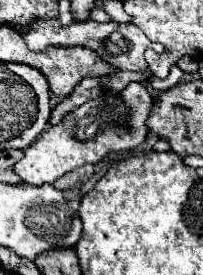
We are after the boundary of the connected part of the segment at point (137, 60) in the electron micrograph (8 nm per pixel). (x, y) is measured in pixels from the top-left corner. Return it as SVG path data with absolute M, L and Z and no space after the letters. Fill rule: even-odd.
M58 18L52 20L34 20L32 24L20 26L18 24L18 32L22 32L20 36L24 38L26 46L30 50L46 50L48 46L64 46L64 48L72 48L72 46L84 46L94 50L102 60L106 60L108 64L112 64L118 70L128 70L128 72L140 72L149 78L148 83L156 90L165 91L175 86L184 72L174 65L171 68L170 74L167 78L161 80L154 77L151 70L144 60L144 52L146 48L154 48L158 54L164 52L164 46L158 42L150 42L144 32L134 26L134 24L116 24L116 22L108 22L108 24L96 24L94 20L86 20L86 22L74 22L70 26L62 26Z

